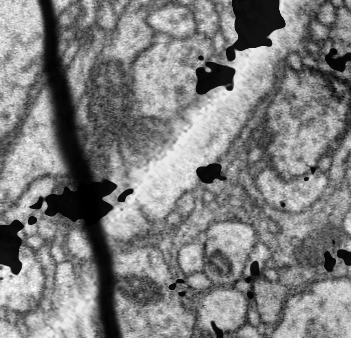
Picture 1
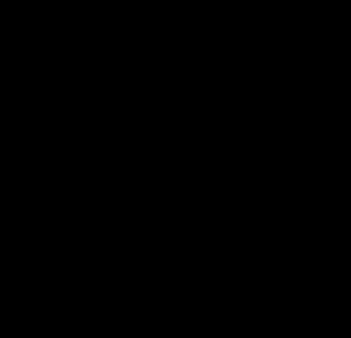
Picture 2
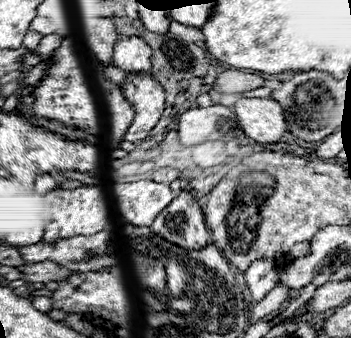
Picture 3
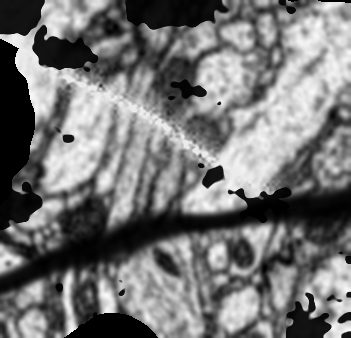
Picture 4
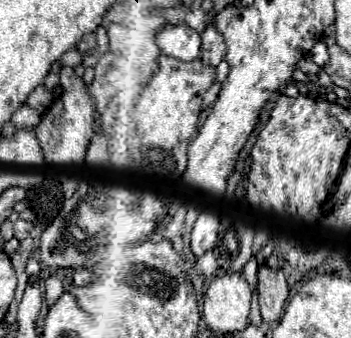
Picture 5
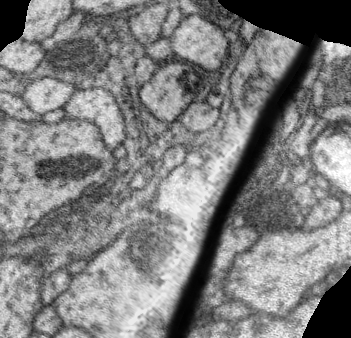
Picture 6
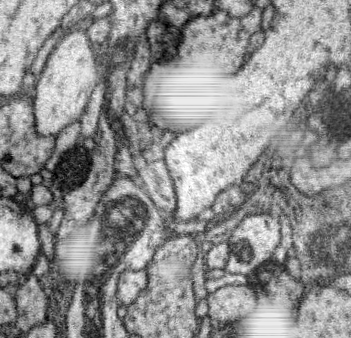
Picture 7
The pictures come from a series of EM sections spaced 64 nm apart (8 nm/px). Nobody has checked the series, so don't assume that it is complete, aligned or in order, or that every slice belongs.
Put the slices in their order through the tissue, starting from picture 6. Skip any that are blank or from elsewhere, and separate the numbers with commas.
6, 3, 5, 1, 4, 7

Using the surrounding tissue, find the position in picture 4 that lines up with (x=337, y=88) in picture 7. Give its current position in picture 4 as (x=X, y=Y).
(x=350, y=134)

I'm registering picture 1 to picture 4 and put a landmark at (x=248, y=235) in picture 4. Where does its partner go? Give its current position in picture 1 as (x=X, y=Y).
(x=224, y=243)

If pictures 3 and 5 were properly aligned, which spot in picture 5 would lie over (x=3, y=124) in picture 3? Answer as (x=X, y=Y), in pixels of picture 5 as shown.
(x=270, y=64)

